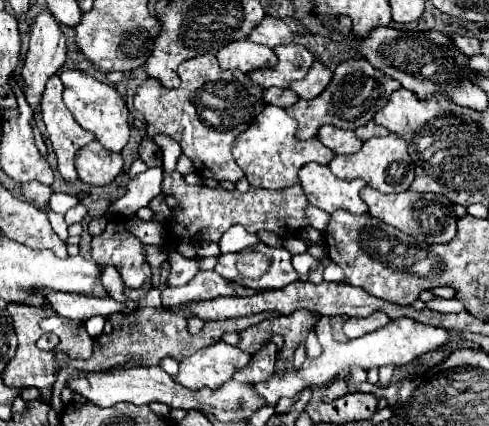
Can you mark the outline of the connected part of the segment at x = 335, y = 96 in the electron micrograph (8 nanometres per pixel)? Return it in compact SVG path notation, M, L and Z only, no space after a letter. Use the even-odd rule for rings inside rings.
M349 59L337 65L331 83L319 97L311 101L299 99L295 105L287 107L287 113L297 119L299 123L297 135L301 139L315 137L321 125L335 125L339 129L357 129L361 125L367 125L373 119L373 115L379 111L379 107L387 103L389 95L399 87L401 87L399 81L377 71L367 59Z

